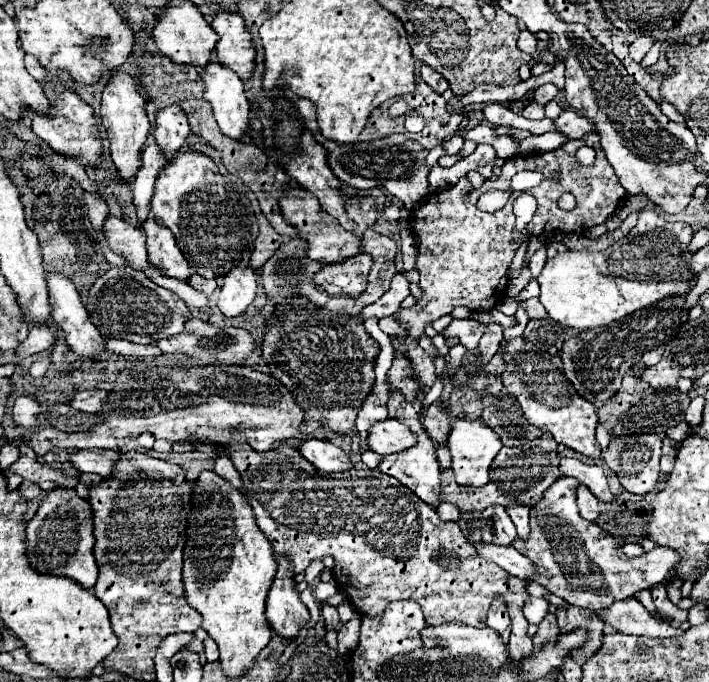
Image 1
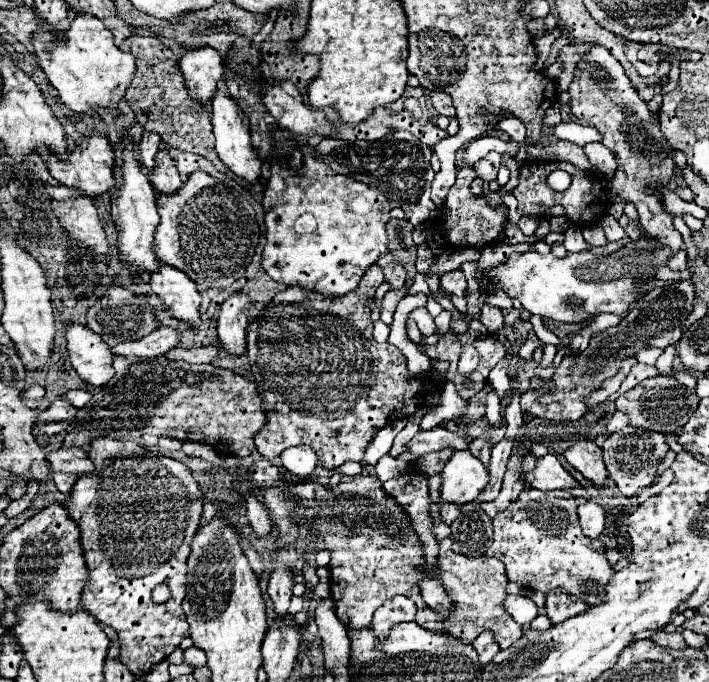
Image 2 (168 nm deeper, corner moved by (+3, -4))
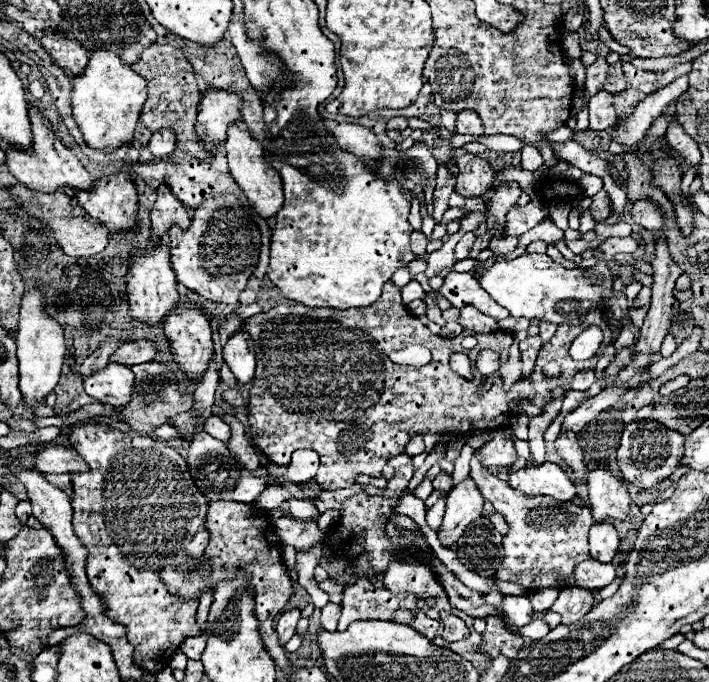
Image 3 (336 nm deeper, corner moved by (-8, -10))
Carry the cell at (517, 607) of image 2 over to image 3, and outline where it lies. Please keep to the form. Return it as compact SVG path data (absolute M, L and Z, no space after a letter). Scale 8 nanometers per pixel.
M526 595L504 597L504 615L508 623L512 623L514 627L522 627L534 619L534 609Z

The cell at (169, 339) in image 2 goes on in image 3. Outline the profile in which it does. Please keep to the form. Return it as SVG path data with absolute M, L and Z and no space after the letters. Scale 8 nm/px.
M138 339L138 341L128 341L122 343L120 349L116 349L116 353L110 357L110 361L122 363L122 365L138 365L138 363L146 363L146 361L154 361L158 355L158 345L150 339Z

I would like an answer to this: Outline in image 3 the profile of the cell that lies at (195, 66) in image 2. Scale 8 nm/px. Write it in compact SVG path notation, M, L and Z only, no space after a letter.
M216 87L204 91L198 105L198 123L196 133L204 143L216 145L226 139L228 123L240 119L242 97L240 93L220 91Z

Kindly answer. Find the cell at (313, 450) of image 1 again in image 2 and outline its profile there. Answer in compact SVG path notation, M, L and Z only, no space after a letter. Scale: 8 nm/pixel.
M301 445L301 447L289 447L281 453L281 467L287 469L293 475L307 477L313 473L317 467L317 455L311 447Z

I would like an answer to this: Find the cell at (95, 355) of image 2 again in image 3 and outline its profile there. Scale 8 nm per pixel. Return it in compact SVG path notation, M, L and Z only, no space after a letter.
M108 363L106 367L98 369L90 377L84 379L84 391L98 399L100 403L120 407L128 403L132 395L134 385L134 373L120 365L120 363Z

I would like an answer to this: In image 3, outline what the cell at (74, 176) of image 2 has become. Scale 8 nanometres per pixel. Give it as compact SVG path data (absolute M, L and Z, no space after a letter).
M126 169L114 173L112 179L100 179L90 191L74 191L74 195L78 205L112 233L136 225L138 197Z

